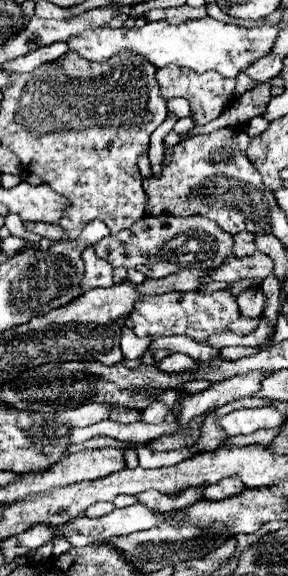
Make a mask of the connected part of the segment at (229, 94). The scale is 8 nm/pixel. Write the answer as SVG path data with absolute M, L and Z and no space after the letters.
M167 66L167 68L157 70L155 78L157 78L157 84L159 84L161 96L165 100L185 98L189 102L193 122L211 122L211 120L215 120L217 116L221 116L225 106L235 100L235 80L225 78L225 76L221 76L221 74L213 72L213 70L209 70L205 74L195 74L195 72L185 70L185 68L181 70L181 68L169 68Z

